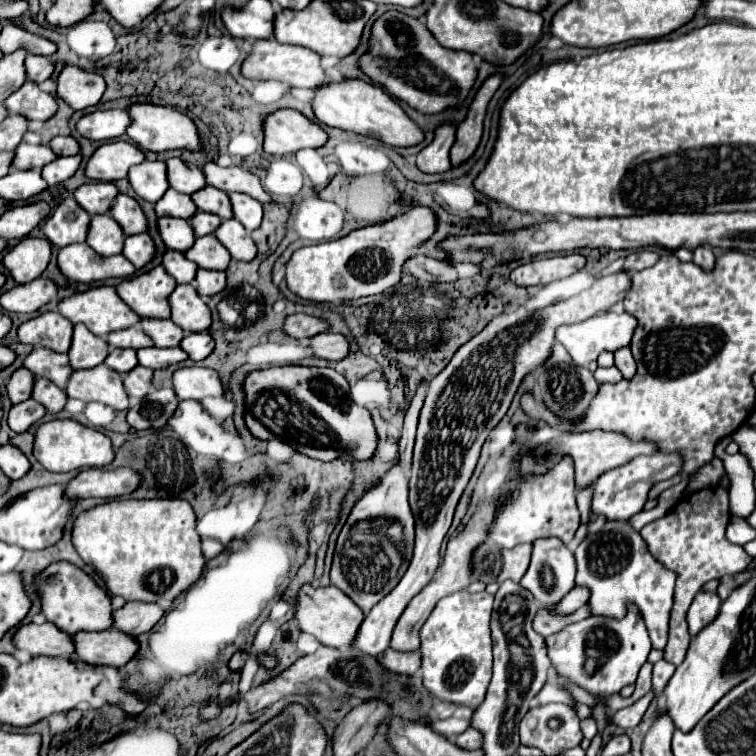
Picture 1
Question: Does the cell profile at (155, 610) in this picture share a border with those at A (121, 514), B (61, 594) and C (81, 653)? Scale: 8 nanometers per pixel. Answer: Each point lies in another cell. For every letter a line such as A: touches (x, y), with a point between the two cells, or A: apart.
A: touches (147, 601)
B: touches (112, 618)
C: touches (124, 632)

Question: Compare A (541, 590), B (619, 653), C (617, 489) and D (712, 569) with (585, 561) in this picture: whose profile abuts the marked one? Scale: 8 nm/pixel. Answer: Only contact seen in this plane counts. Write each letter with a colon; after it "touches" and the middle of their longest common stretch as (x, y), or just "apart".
A: touches (576, 568)
B: touches (625, 614)
C: touches (617, 519)
D: touches (674, 583)

